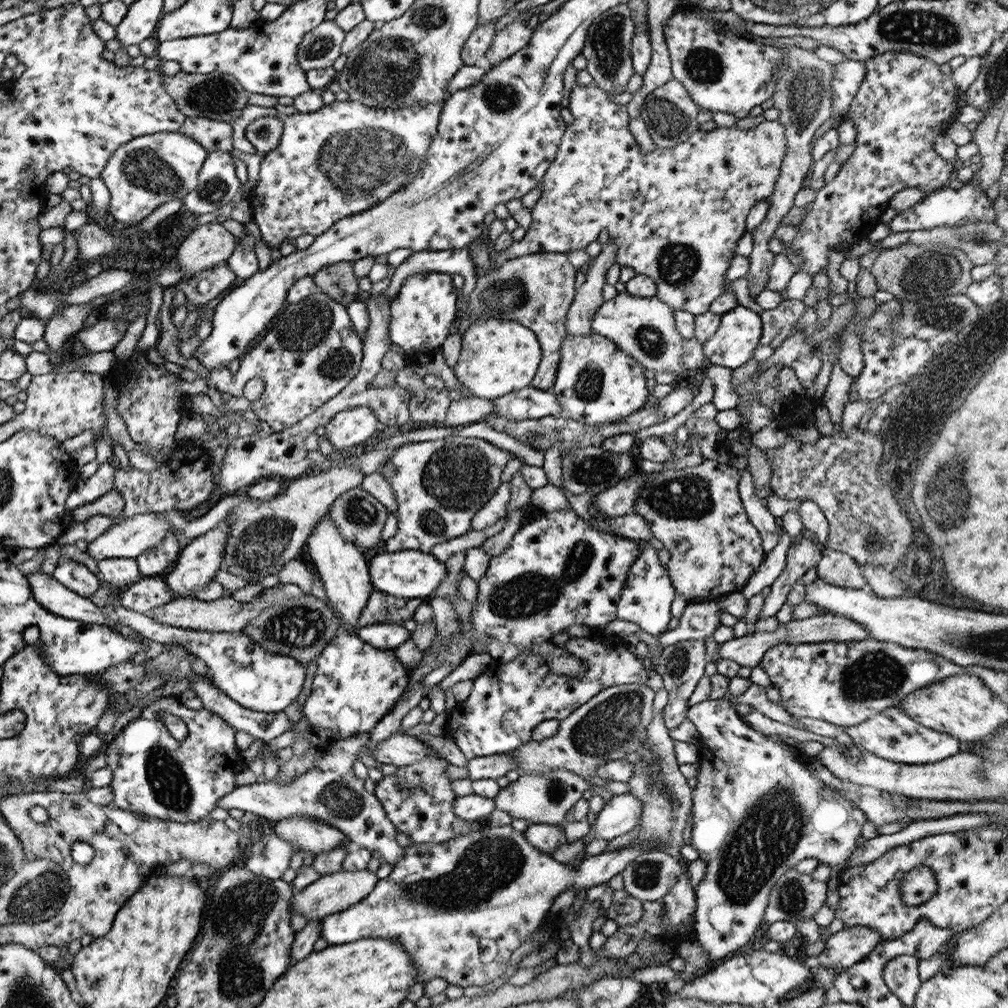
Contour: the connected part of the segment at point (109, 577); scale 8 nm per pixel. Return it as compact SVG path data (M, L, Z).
M105 558L96 563L99 577L115 589L123 584L130 585L141 579L133 558Z

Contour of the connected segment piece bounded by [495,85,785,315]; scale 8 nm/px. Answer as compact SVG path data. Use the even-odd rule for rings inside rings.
M594 85L586 88L575 86L569 90L567 109L572 114L574 121L566 125L557 148L557 154L537 184L537 189L540 190L540 197L529 210L531 223L519 241L513 242L509 248L500 252L495 258L509 260L537 252L566 253L570 249L583 249L590 242L596 241L597 234L604 228L607 230L608 236L616 242L616 263L620 267L628 266L632 268L636 275L648 276L655 283L657 291L655 298L658 298L674 310L684 310L694 315L703 314L708 310L713 299L720 296L725 286L727 286L725 273L730 260L736 255L736 242L746 232L745 219L749 210L759 201L769 201L770 194L774 189L783 155L785 155L785 133L782 124L776 119L773 121L764 120L748 130L735 129L733 126L715 127L709 131L700 131L697 128L686 139L686 142L677 144L673 148L656 147L650 153L643 154L641 148L639 148L631 133L629 133L629 129L627 129L629 118L626 113L626 105L615 104L605 91Z

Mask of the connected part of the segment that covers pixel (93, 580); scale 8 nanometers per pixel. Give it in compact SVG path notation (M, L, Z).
M60 556L51 576L71 592L85 598L90 597L99 588L97 577L83 564Z

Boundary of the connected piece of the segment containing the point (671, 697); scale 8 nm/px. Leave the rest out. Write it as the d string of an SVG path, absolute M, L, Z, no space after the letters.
M703 639L681 641L669 647L663 647L658 653L656 672L661 676L663 688L667 693L667 703L662 708L662 721L668 730L677 728L685 720L687 700L693 692L697 680L703 676L703 668L708 661Z

